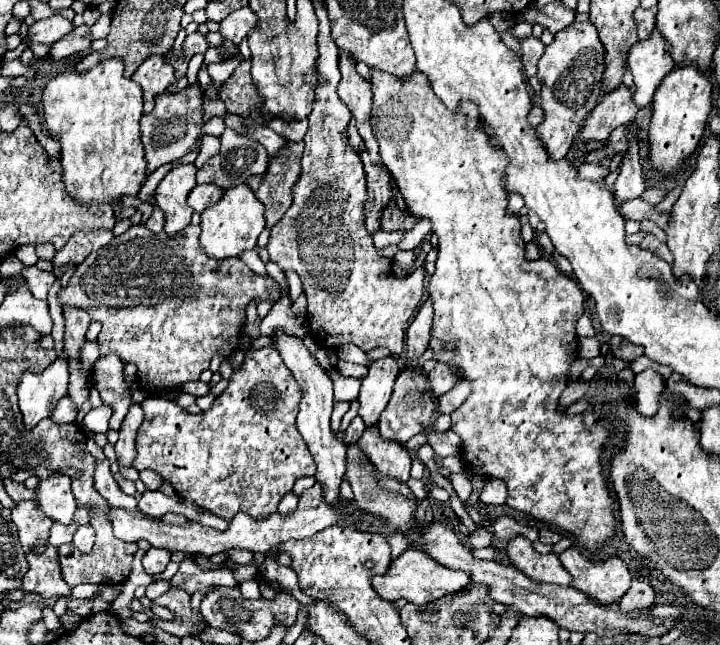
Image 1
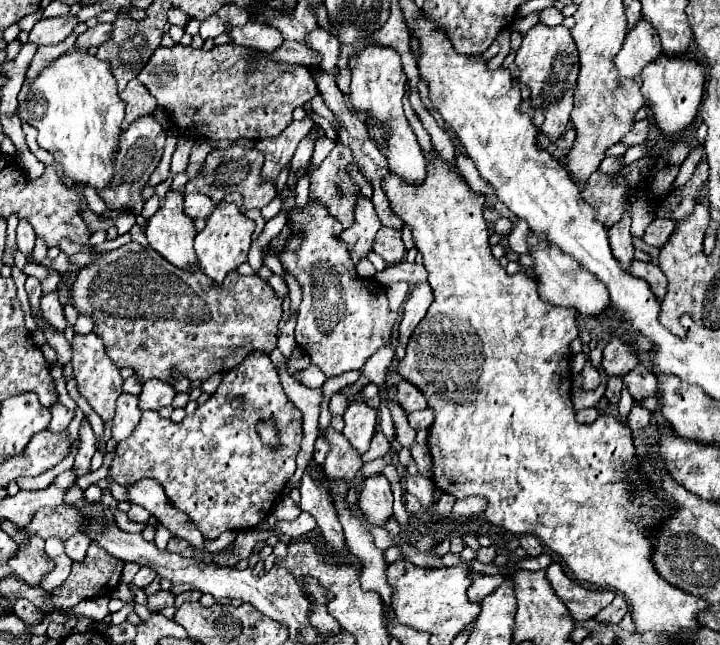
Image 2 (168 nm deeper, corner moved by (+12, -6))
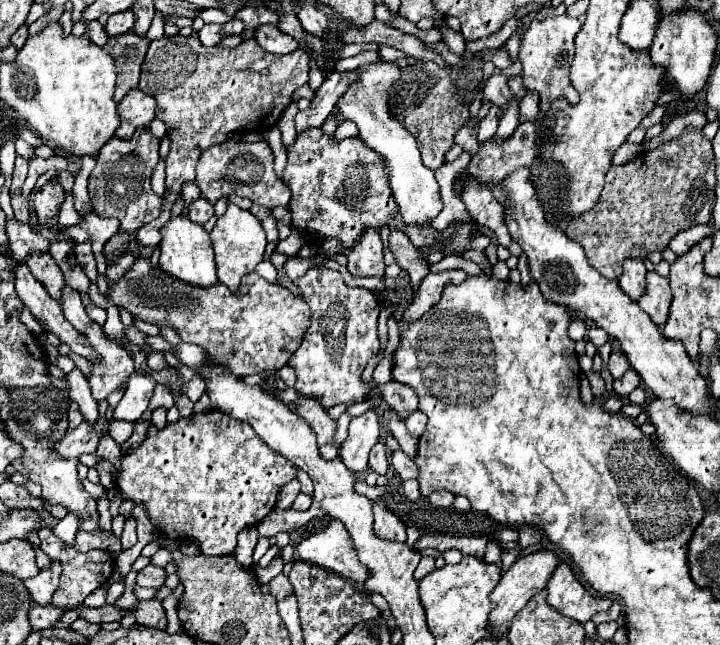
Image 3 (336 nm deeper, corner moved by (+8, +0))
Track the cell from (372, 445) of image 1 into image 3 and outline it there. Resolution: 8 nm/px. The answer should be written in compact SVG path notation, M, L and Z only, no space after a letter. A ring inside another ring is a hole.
M382 500L374 502L374 532L386 540L406 542L406 526L402 518Z

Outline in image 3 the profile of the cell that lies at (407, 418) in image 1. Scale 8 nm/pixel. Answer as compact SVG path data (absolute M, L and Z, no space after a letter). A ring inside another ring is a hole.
M378 442L370 452L370 468L378 474L386 474L388 470L388 458L386 458L386 446L384 442Z

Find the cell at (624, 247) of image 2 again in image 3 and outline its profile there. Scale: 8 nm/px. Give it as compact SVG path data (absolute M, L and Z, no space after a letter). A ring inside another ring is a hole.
M626 258L624 266L622 266L622 276L620 276L620 288L632 298L638 300L640 294L644 292L644 274L646 274L646 266L642 262L642 258Z

